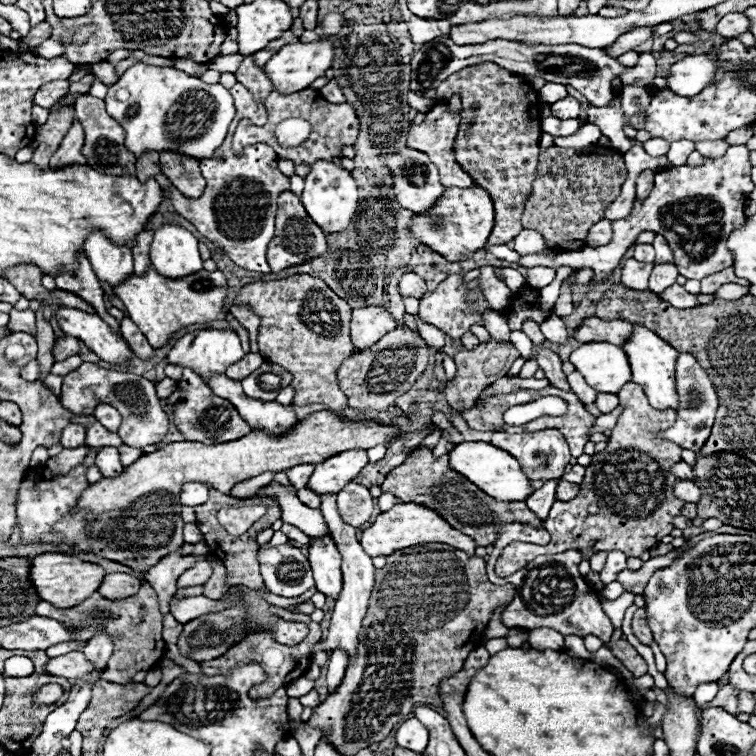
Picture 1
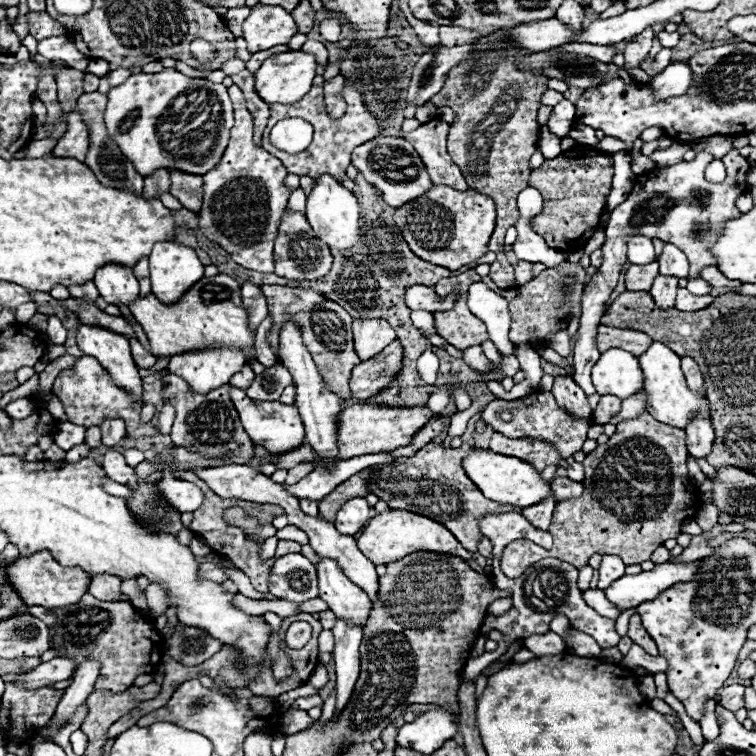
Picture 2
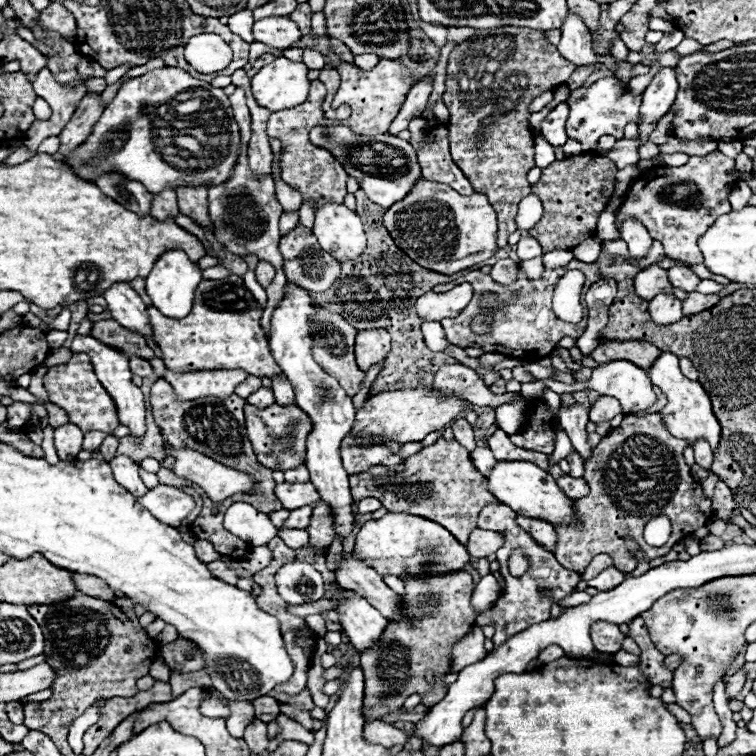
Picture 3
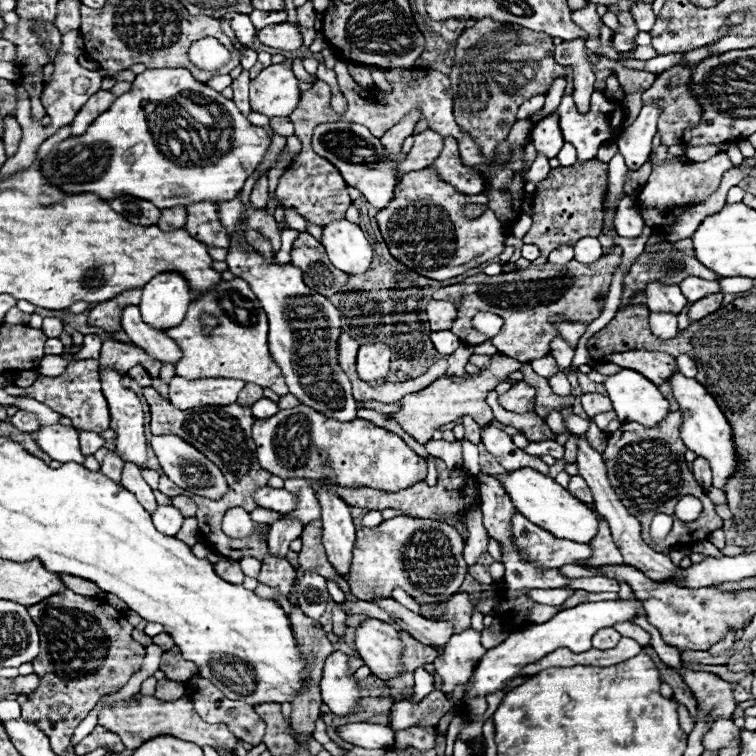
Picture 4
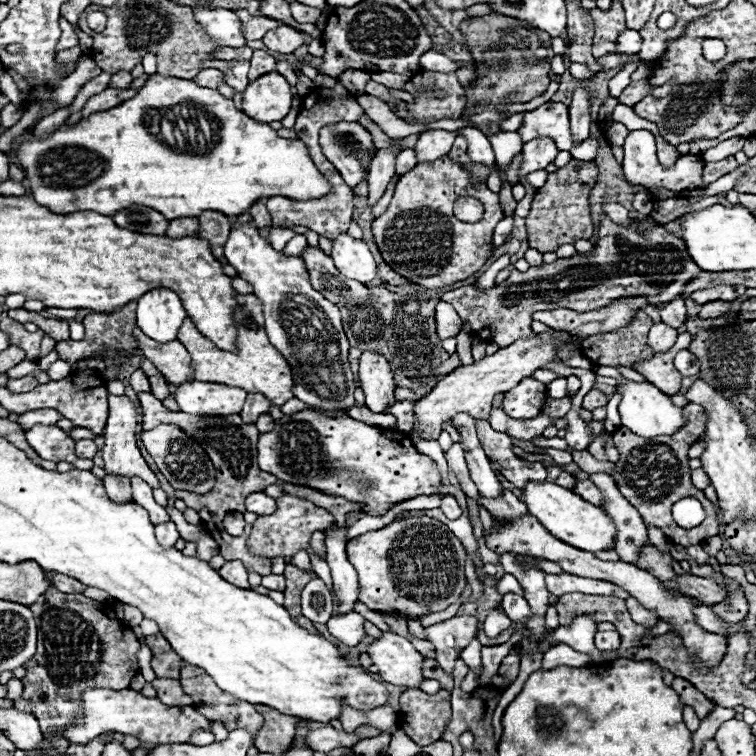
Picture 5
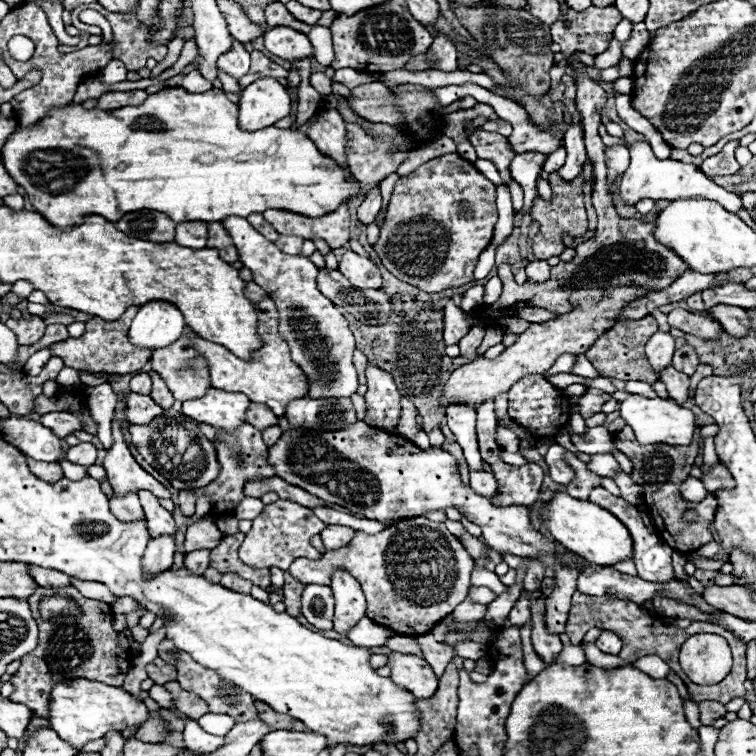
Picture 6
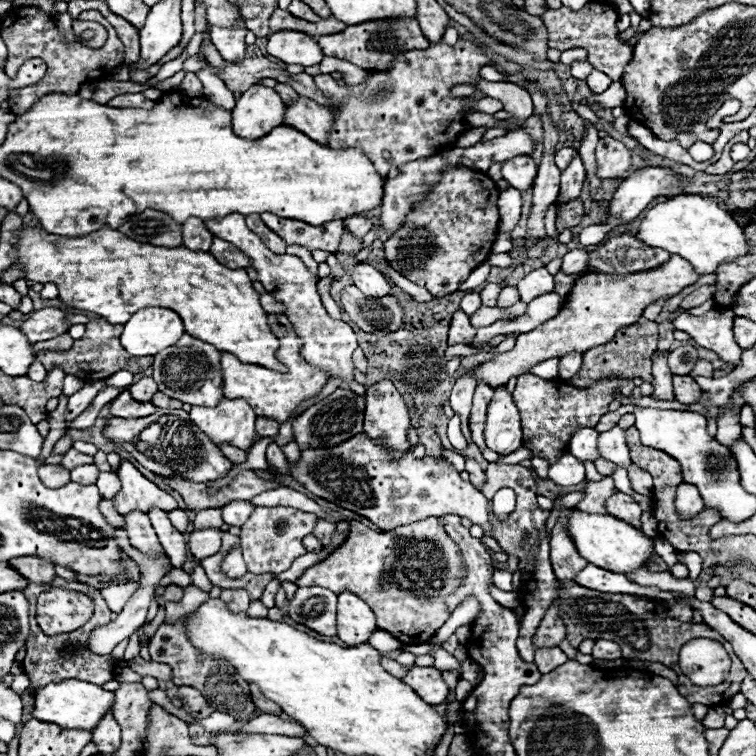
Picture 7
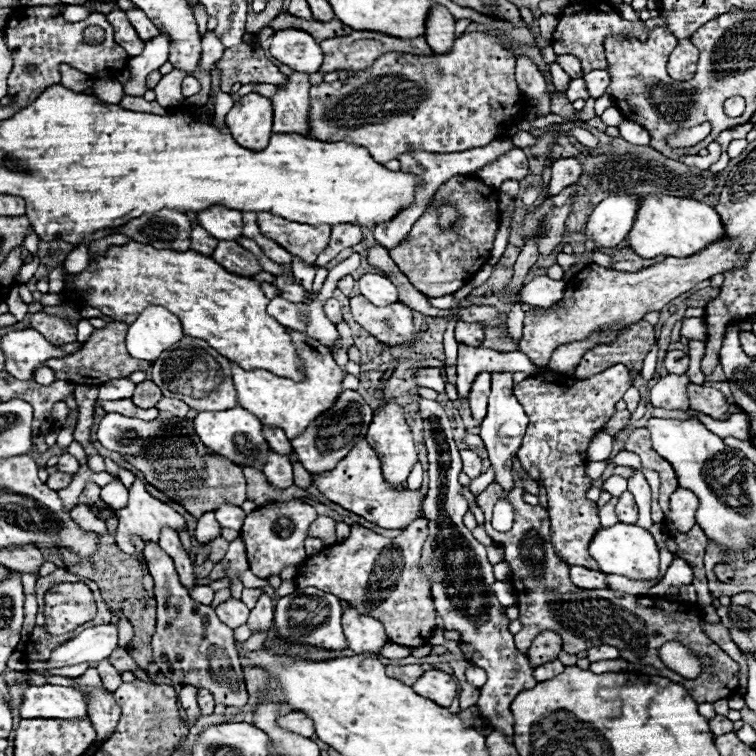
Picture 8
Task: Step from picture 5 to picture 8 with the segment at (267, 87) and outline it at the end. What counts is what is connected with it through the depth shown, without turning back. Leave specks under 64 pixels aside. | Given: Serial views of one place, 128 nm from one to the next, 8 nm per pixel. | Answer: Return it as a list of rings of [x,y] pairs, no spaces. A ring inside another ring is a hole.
[[[256,92],[246,94],[234,102],[226,116],[226,126],[230,128],[234,140],[250,150],[266,148],[272,136],[272,102]]]

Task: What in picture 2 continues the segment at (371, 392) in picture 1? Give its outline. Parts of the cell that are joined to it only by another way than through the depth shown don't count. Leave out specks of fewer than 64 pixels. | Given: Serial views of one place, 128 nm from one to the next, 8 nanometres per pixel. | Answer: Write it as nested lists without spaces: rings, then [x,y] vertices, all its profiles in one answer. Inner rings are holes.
[[[392,340],[380,354],[354,366],[350,376],[352,398],[368,402],[378,390],[388,388],[394,382],[396,372],[402,370],[402,346],[400,340]]]

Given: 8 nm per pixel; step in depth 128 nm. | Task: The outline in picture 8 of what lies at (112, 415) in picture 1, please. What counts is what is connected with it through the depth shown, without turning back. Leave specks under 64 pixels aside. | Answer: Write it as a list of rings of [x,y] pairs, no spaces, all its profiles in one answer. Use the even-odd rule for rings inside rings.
[[[144,542],[144,556],[156,582],[154,592],[158,602],[158,618],[156,632],[152,636],[152,650],[160,672],[170,678],[172,684],[192,684],[196,688],[210,690],[214,702],[224,704],[226,708],[244,708],[248,704],[248,692],[234,646],[234,630],[216,618],[212,606],[202,606],[188,596],[188,590],[178,580],[172,558],[156,542]]]

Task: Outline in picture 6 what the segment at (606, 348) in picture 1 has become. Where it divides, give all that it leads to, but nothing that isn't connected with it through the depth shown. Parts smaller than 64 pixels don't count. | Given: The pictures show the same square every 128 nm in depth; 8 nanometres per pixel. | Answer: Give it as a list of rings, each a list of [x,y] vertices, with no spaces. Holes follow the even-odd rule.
[[[630,394],[626,400],[620,402],[620,416],[626,420],[628,426],[632,426],[636,440],[640,444],[654,444],[654,442],[666,442],[666,444],[690,444],[696,428],[696,416],[678,406],[674,400],[664,400],[660,396],[646,398],[640,394]]]

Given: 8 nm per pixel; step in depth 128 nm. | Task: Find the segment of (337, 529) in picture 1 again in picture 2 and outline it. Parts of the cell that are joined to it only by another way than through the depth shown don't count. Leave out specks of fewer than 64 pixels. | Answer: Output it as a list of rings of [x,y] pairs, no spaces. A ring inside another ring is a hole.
[[[336,618],[332,628],[334,632],[334,650],[332,658],[336,662],[336,690],[338,702],[336,710],[342,710],[354,690],[358,672],[360,672],[360,642],[362,642],[362,626],[352,626],[348,620]]]

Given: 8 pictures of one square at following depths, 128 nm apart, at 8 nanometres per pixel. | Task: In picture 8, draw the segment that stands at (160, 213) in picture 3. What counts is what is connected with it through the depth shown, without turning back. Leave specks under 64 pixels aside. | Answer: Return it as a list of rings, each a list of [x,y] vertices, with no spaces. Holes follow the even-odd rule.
[[[186,212],[187,217],[192,222],[192,234],[190,234],[190,250],[194,252],[200,252],[204,256],[210,256],[218,244],[216,238],[212,238],[200,224],[198,224],[198,218],[194,212]]]

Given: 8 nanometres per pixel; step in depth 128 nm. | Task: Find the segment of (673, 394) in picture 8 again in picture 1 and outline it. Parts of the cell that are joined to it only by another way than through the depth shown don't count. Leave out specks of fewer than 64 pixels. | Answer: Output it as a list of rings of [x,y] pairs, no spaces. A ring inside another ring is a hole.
[[[654,264],[654,270],[650,274],[650,288],[654,294],[660,294],[668,286],[672,286],[678,278],[678,270],[674,264]]]

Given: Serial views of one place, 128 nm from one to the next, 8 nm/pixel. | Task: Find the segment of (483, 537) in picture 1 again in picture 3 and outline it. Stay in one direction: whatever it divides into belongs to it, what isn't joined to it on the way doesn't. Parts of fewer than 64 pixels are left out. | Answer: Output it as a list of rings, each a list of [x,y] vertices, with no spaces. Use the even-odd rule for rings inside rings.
[[[438,438],[436,444],[426,446],[404,460],[402,472],[390,472],[386,466],[372,466],[366,472],[352,474],[350,490],[356,502],[362,498],[378,498],[388,512],[408,512],[434,520],[448,528],[462,544],[468,544],[468,536],[476,528],[480,510],[496,502],[496,498],[486,490],[484,476],[474,468],[470,452],[456,440],[446,442],[444,438]]]

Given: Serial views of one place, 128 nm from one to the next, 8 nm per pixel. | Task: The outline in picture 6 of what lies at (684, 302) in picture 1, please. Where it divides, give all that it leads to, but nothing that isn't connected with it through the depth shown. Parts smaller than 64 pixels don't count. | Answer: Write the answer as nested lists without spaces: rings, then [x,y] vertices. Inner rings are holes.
[[[714,306],[708,310],[712,318],[720,322],[720,326],[730,334],[730,336],[746,336],[750,322],[746,310],[740,310],[738,306]]]

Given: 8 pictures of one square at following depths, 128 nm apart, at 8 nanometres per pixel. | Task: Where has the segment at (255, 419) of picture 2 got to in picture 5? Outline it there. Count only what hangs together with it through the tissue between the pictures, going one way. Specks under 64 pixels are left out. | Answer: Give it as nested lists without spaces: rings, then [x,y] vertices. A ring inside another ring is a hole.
[[[306,408],[278,418],[272,432],[258,438],[258,464],[260,470],[274,474],[282,482],[310,486],[326,494],[362,502],[364,512],[374,516],[384,514],[392,504],[402,500],[436,492],[440,496],[448,494],[440,484],[436,462],[420,454],[404,432],[370,426],[346,414],[328,418]]]

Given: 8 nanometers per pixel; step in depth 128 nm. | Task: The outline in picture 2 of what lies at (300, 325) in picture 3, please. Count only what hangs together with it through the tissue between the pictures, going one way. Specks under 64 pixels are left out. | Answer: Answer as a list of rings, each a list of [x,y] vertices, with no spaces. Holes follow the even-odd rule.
[[[286,322],[282,326],[280,332],[280,356],[278,362],[282,366],[286,366],[290,370],[290,374],[294,376],[294,384],[296,384],[296,406],[300,410],[300,416],[304,420],[304,428],[306,428],[306,442],[312,446],[312,450],[316,454],[320,454],[320,458],[334,458],[336,456],[336,414],[344,408],[344,400],[338,398],[336,394],[332,394],[324,384],[322,378],[316,370],[316,364],[312,362],[308,350],[302,344],[300,338],[300,330],[292,324]]]

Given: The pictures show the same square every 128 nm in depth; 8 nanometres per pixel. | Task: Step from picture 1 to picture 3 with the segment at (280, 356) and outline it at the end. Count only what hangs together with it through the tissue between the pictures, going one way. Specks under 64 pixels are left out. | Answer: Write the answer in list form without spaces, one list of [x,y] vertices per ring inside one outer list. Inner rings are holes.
[[[260,262],[256,266],[256,280],[258,280],[258,284],[262,288],[268,288],[272,284],[272,278],[274,278],[274,268],[270,264],[266,264],[266,262]],[[318,306],[316,308],[316,314],[312,316],[312,322],[310,322],[310,330],[312,330],[312,346],[314,346],[314,352],[312,356],[316,358],[316,362],[320,362],[320,366],[332,374],[340,386],[344,386],[346,394],[352,398],[356,396],[356,392],[360,390],[360,382],[364,380],[364,372],[358,368],[356,360],[354,360],[354,338],[356,338],[356,328],[350,326],[348,320],[344,320],[340,314],[324,308],[324,306]]]

